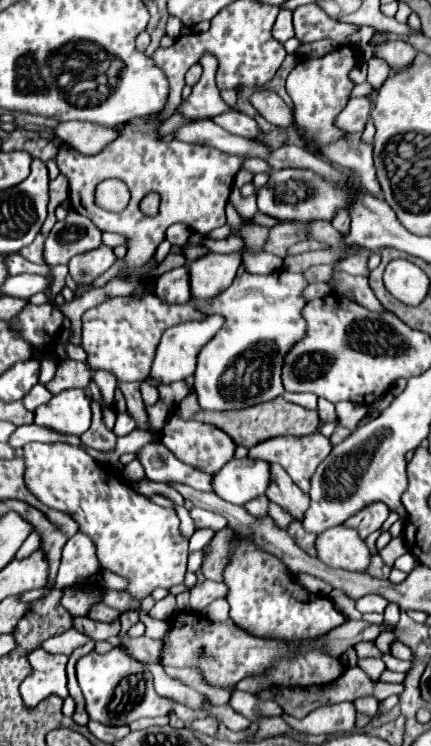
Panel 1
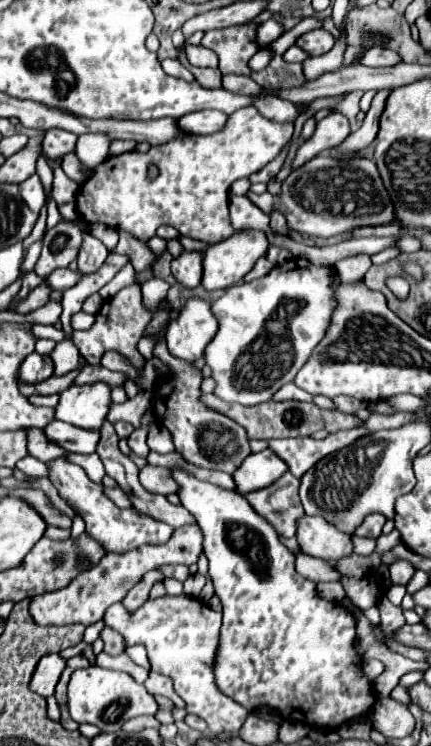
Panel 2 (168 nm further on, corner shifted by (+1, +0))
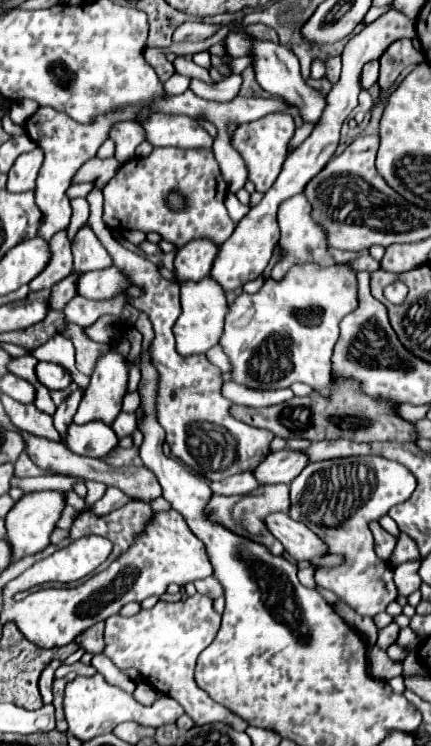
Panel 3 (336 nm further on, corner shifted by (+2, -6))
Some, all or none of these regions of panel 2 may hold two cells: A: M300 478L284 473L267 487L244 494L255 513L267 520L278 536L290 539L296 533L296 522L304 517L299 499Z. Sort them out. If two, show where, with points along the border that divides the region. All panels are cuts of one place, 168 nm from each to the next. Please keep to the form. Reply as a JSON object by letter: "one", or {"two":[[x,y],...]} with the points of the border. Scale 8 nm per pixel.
{"A":"one"}

